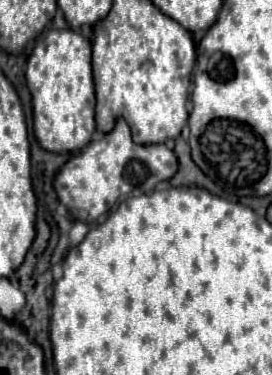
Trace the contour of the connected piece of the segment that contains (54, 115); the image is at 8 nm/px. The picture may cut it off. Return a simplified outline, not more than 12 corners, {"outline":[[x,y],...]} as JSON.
{"outline":[[50,29],[26,65],[46,151],[88,145],[90,41]]}

